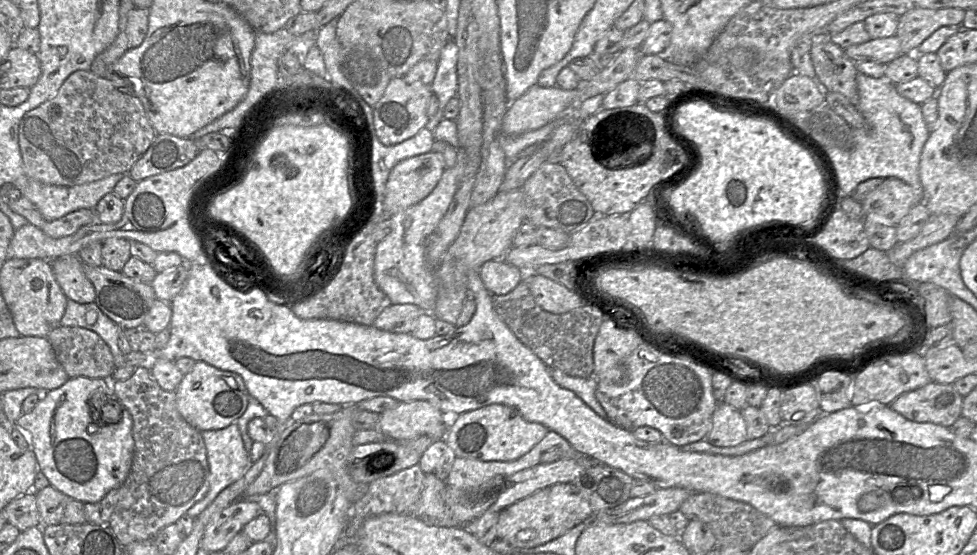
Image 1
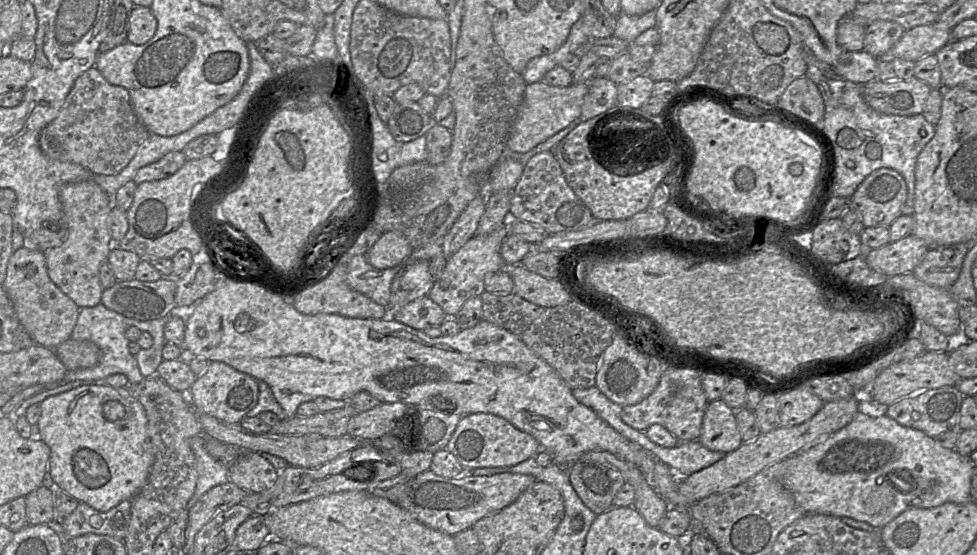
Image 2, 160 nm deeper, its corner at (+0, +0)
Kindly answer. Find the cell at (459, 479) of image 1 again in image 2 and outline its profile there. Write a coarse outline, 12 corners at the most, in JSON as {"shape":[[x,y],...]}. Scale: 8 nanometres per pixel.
{"shape":[[601,450],[589,459],[620,471],[634,487],[633,507],[660,526],[670,505],[633,463]]}

